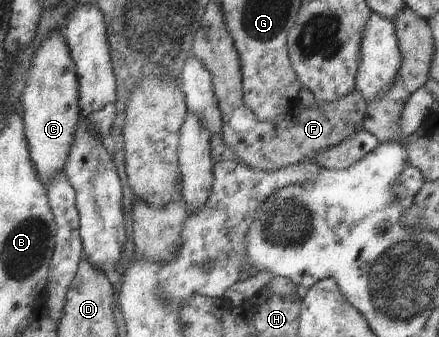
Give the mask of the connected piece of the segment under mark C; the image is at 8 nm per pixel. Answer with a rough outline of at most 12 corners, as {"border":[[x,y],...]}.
{"border":[[57,29],[21,99],[46,187],[66,171],[81,122],[78,68]]}

